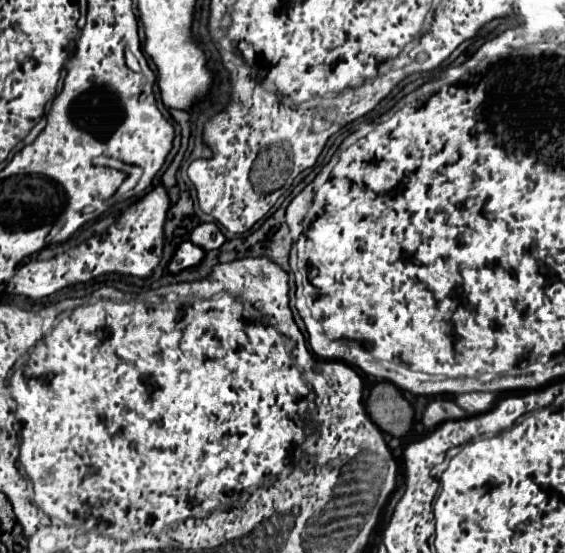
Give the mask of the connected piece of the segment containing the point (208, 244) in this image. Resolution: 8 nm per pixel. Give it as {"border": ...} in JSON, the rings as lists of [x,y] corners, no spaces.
{"border":[[[205,222],[193,228],[191,242],[203,250],[217,250],[225,242],[225,236],[221,236],[221,230],[213,222]]]}

